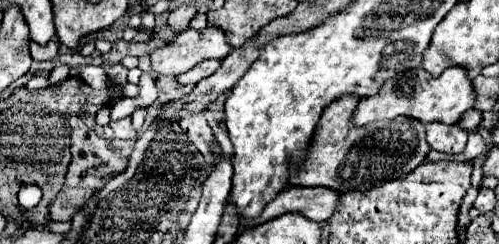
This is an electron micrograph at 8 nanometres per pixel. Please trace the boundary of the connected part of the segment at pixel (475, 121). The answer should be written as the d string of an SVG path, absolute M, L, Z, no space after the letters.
M469 109L463 113L463 117L459 119L459 127L463 127L463 131L477 131L477 125L481 123L481 111L477 109Z

